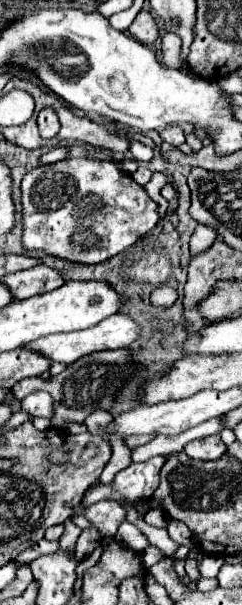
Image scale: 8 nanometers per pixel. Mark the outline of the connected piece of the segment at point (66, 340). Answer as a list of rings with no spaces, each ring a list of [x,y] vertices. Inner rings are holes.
[[[116,313],[114,317],[108,317],[106,321],[100,321],[98,325],[90,327],[90,329],[82,329],[82,331],[72,331],[72,333],[56,333],[50,337],[40,337],[38,341],[32,341],[30,345],[26,345],[28,349],[40,351],[46,357],[50,357],[52,361],[62,361],[62,363],[74,363],[84,355],[96,353],[96,351],[104,351],[104,349],[122,349],[122,347],[130,347],[140,335],[140,325],[128,317],[126,313]]]

